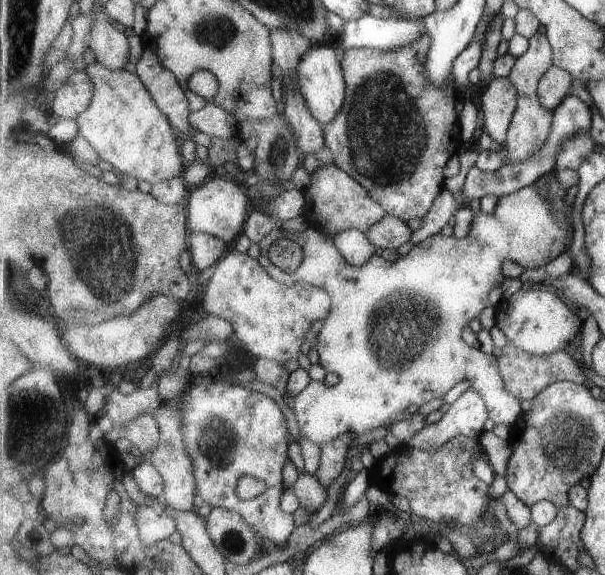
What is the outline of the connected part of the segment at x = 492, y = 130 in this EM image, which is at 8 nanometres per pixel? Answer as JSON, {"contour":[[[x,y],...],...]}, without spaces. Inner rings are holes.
{"contour":[[[509,76],[493,78],[481,92],[481,129],[497,143],[506,142],[518,106],[518,91]]]}

